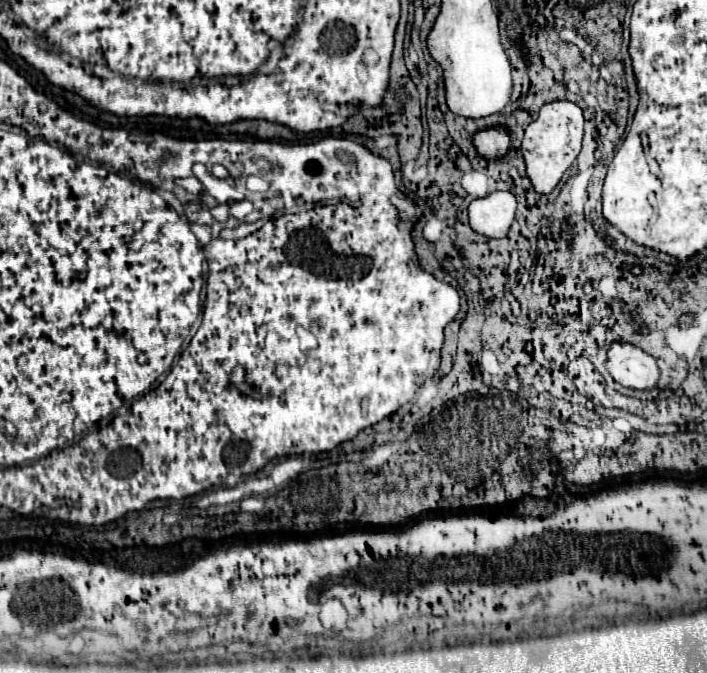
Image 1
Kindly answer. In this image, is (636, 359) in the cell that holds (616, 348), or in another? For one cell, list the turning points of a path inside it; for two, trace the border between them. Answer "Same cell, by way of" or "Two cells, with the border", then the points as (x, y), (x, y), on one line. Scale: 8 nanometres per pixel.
Same cell, by way of (624, 354), (636, 358)

